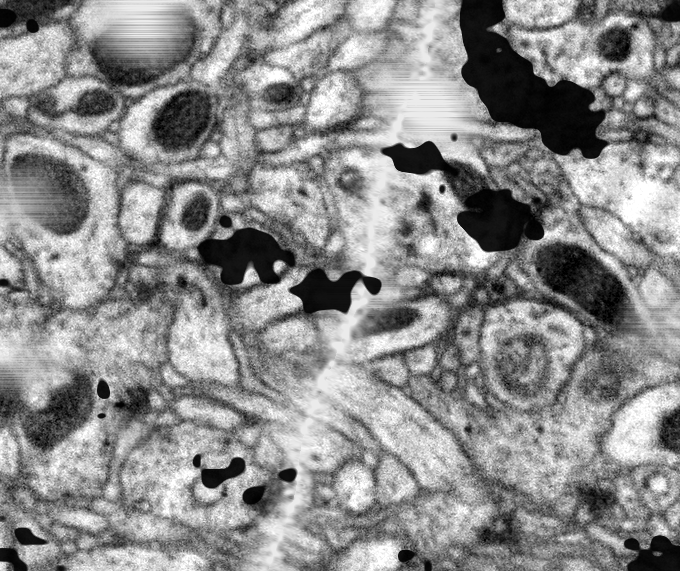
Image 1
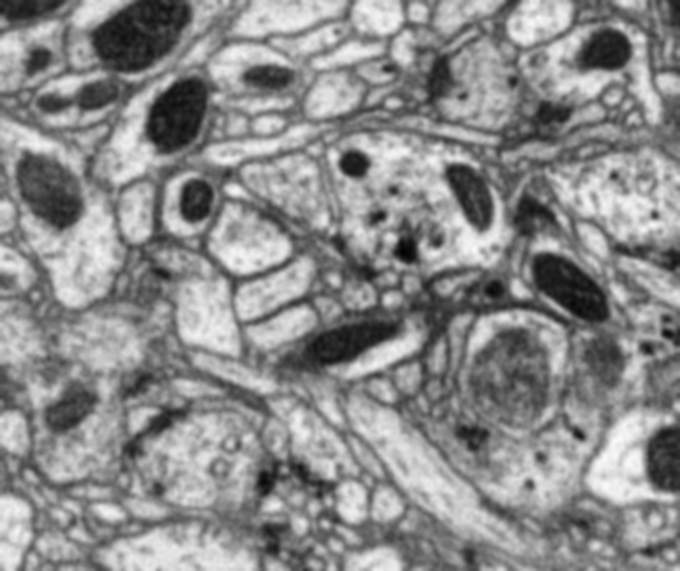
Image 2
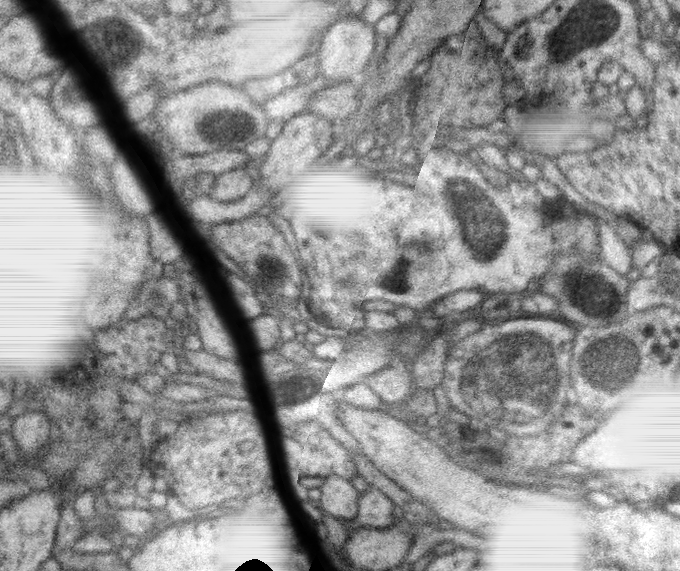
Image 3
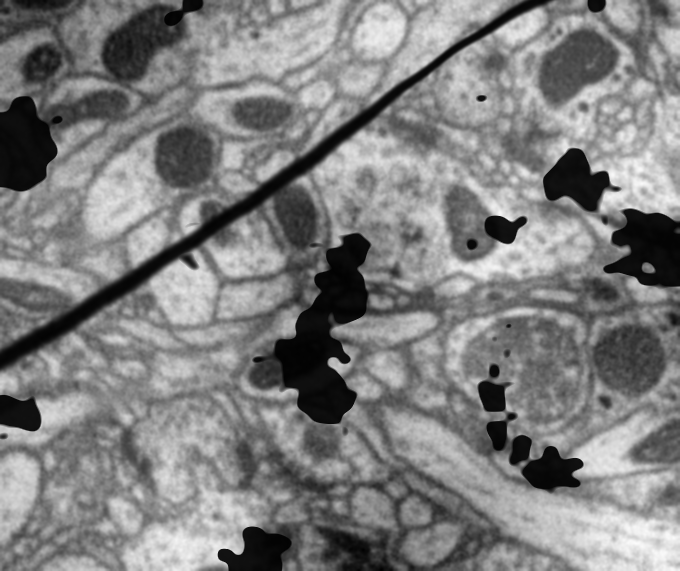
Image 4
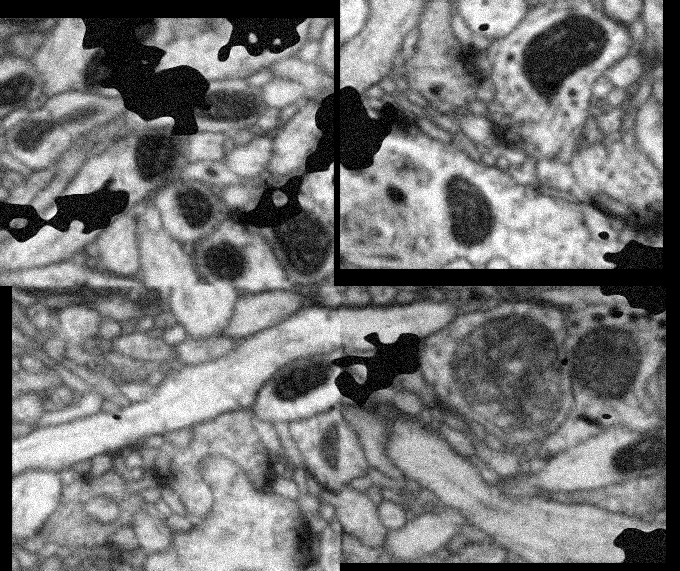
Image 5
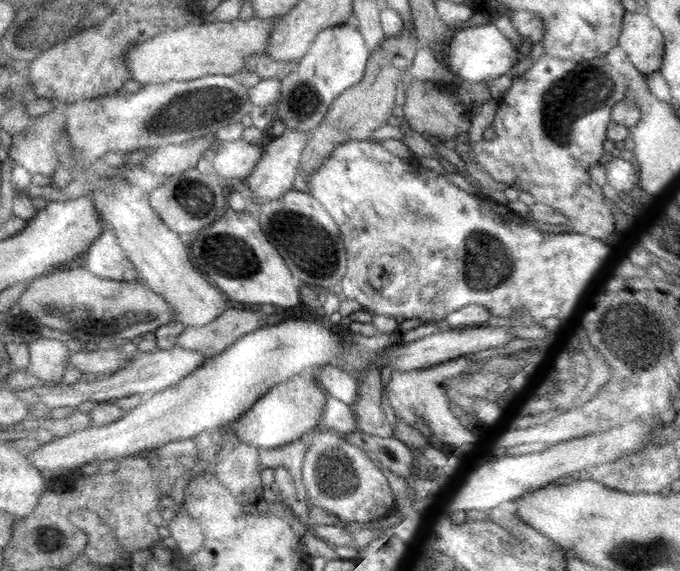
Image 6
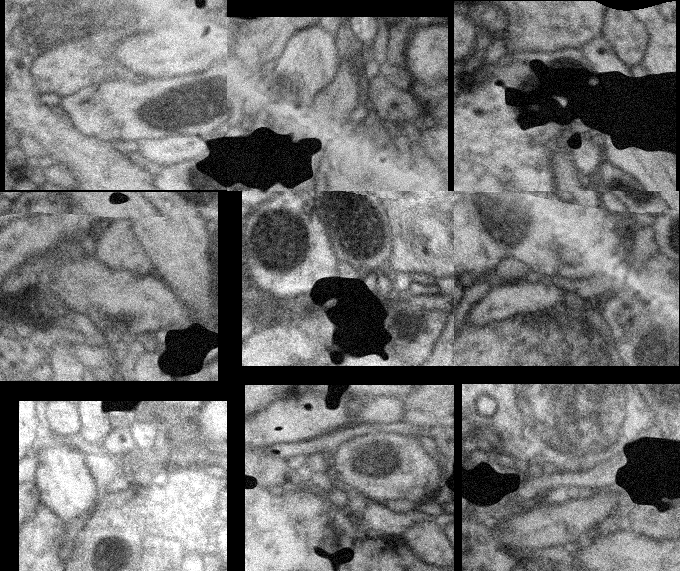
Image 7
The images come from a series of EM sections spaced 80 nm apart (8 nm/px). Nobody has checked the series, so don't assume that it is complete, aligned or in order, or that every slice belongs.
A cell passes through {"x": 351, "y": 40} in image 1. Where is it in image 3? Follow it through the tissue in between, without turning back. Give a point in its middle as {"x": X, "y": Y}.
{"x": 283, "y": 106}

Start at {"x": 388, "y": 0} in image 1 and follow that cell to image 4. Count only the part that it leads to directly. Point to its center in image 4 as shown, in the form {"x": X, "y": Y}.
{"x": 380, "y": 32}

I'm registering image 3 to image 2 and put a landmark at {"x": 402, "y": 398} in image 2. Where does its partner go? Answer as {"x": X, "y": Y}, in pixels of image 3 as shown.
{"x": 391, "y": 400}

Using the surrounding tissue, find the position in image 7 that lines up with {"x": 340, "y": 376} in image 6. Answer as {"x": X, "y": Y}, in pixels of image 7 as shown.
{"x": 400, "y": 358}

